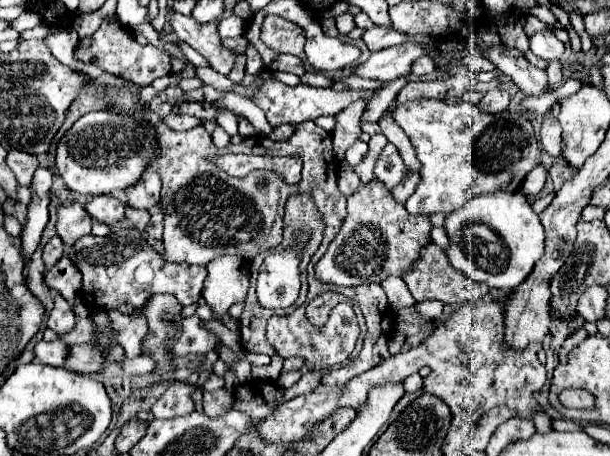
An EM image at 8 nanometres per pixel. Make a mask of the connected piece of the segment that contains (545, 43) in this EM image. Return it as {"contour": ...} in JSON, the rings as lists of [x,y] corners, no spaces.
{"contour":[[[535,33],[533,37],[529,37],[529,45],[531,51],[547,63],[561,59],[561,55],[565,53],[565,45],[555,35],[549,33]]]}

